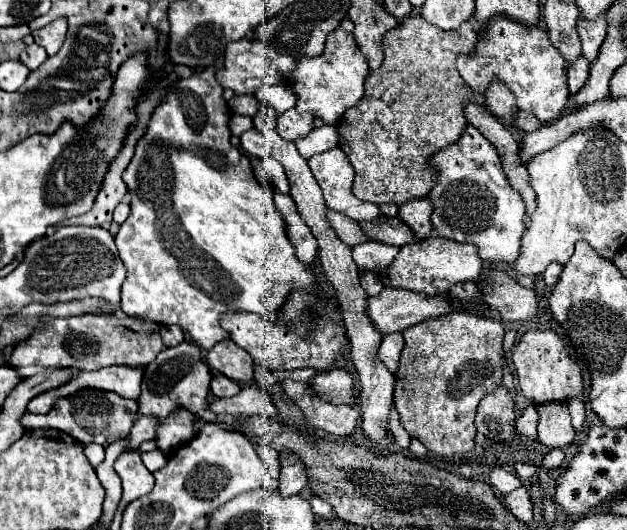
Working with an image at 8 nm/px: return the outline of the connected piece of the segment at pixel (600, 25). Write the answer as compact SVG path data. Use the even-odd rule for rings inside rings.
M598 17L596 21L578 19L578 35L582 41L582 57L592 65L598 59L598 51L606 39L606 19Z

